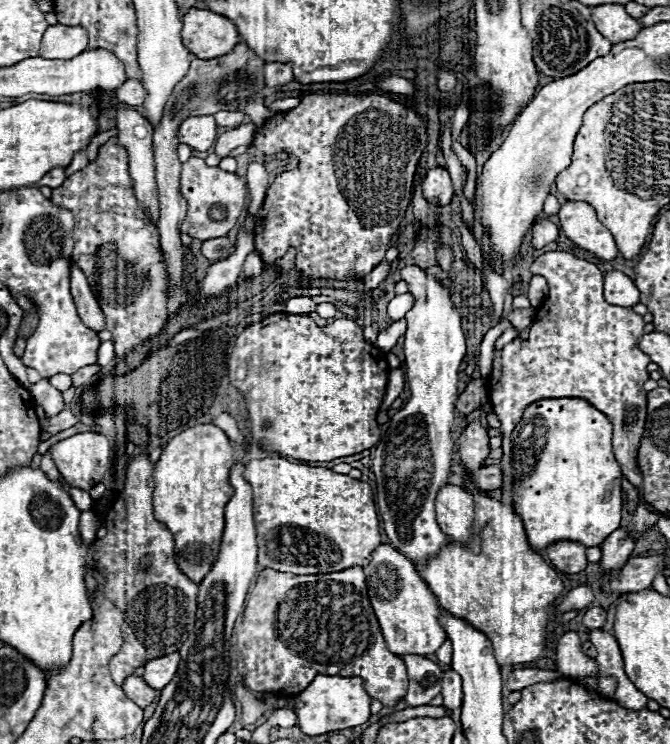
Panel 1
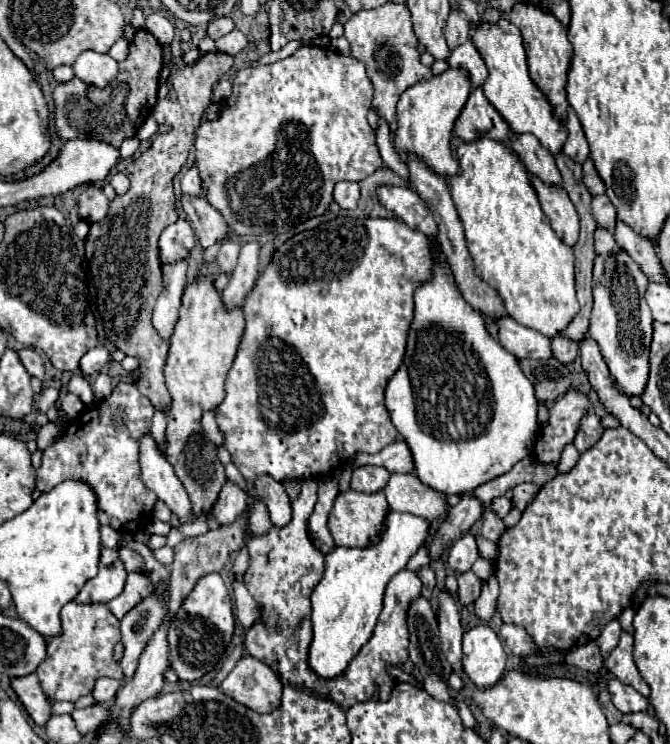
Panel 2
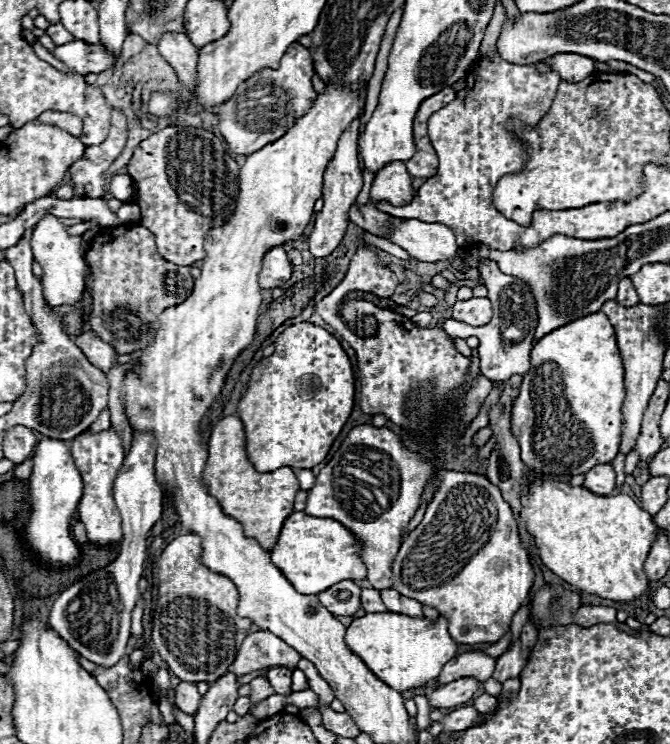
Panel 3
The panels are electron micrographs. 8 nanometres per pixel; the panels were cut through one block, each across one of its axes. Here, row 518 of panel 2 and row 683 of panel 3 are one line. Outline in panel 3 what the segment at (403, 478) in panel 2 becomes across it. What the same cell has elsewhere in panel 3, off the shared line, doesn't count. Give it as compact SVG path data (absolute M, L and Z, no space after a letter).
M464 652L456 658L452 658L450 662L446 662L440 676L436 680L428 682L426 686L436 688L438 684L448 684L452 680L466 678L466 676L472 676L472 678L484 682L494 674L494 668L496 668L494 656L488 656L484 652Z

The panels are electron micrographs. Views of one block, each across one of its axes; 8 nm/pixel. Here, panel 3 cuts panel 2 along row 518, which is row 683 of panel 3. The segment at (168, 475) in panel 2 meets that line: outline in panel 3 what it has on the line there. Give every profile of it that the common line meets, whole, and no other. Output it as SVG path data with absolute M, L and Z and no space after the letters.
M180 682L176 686L176 706L186 714L196 714L200 708L202 696L198 694L196 686L190 682Z

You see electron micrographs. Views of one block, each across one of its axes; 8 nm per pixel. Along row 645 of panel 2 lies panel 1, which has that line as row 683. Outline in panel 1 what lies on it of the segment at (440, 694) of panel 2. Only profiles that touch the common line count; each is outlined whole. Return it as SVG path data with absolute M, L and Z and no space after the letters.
M402 654L400 658L406 662L410 678L410 688L404 700L410 706L430 704L430 700L440 694L440 678L444 670L432 660L418 654Z

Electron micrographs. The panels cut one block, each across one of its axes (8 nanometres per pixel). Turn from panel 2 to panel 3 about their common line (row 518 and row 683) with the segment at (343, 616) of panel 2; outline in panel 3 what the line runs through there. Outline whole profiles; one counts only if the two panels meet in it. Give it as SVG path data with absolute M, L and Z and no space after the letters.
M396 612L366 614L354 620L346 632L346 644L384 684L396 692L406 692L434 680L458 650L456 642L448 634L448 620L444 616L432 622L428 618L410 618Z

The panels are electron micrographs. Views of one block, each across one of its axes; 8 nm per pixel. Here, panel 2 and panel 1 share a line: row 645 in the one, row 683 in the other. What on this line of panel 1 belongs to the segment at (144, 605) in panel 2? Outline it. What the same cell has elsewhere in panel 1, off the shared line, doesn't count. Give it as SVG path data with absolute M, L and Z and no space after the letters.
M128 676L128 678L124 680L122 688L124 688L126 696L128 696L134 704L138 704L142 710L148 708L148 706L154 702L154 698L156 698L156 690L150 688L140 676Z

